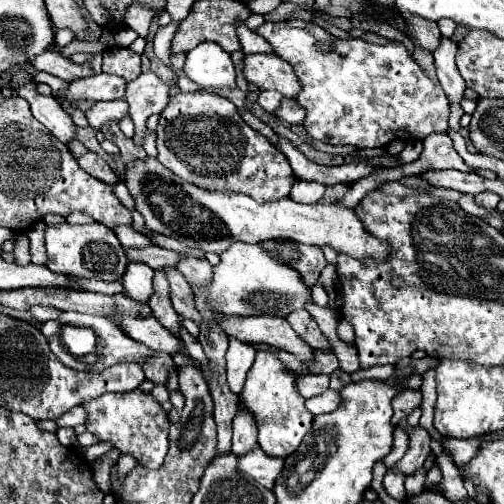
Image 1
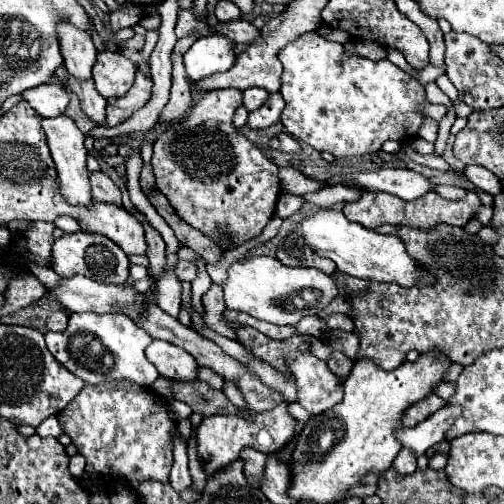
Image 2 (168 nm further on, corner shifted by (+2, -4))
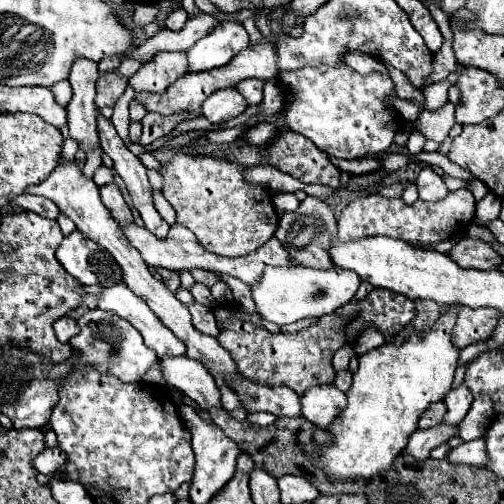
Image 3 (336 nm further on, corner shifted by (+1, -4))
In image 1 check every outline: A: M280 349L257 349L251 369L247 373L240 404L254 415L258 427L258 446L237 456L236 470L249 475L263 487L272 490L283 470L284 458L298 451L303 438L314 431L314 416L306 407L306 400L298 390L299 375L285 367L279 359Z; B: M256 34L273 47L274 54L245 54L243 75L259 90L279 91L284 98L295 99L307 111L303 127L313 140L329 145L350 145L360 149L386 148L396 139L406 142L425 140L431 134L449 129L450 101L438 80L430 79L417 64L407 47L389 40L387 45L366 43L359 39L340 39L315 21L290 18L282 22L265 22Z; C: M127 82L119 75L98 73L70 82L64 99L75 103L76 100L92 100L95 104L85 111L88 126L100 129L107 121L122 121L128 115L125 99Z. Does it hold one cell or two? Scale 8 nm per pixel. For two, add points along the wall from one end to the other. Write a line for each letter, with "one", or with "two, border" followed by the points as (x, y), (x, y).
A: two, border (257, 446), (271, 457), (283, 458)
B: two, border (274, 54), (292, 66), (293, 72), (302, 86), (295, 99)
C: two, border (123, 100), (97, 100), (95, 102)

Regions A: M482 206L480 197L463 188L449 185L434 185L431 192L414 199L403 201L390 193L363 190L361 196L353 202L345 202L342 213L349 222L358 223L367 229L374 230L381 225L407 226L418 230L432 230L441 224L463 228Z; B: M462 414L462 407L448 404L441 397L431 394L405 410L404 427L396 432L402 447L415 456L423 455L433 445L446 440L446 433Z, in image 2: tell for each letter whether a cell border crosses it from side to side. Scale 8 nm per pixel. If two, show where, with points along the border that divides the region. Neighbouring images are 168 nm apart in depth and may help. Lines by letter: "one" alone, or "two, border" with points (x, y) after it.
A: two, border (431, 192), (436, 192), (440, 196), (450, 199), (460, 198), (466, 193)
B: two, border (446, 404), (414, 426), (404, 427)

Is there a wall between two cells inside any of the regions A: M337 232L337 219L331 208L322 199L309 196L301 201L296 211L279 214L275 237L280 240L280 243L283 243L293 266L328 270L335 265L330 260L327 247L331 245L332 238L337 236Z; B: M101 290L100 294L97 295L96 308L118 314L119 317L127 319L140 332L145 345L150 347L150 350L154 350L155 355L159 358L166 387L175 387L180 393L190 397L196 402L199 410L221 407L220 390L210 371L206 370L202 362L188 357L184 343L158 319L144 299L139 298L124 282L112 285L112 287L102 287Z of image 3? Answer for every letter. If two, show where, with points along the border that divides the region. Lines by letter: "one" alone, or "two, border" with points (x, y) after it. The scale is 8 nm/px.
A: one
B: two, border (186, 354), (169, 355), (159, 358)

